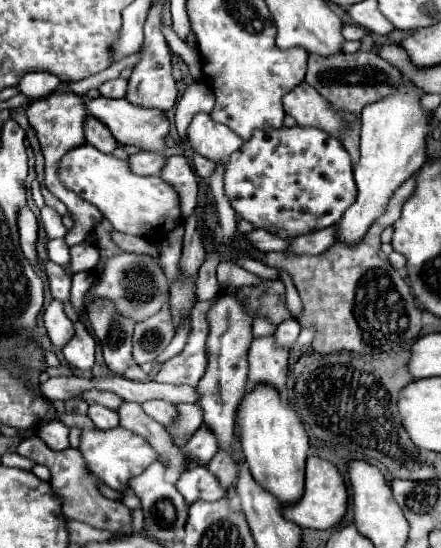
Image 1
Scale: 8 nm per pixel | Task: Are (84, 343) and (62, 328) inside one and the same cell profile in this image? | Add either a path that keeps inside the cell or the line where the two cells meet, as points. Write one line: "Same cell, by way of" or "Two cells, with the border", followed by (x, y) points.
Two cells, with the border (60, 352), (61, 349), (66, 344), (68, 344), (70, 340), (72, 340), (73, 335), (75, 335), (75, 328), (73, 323)

